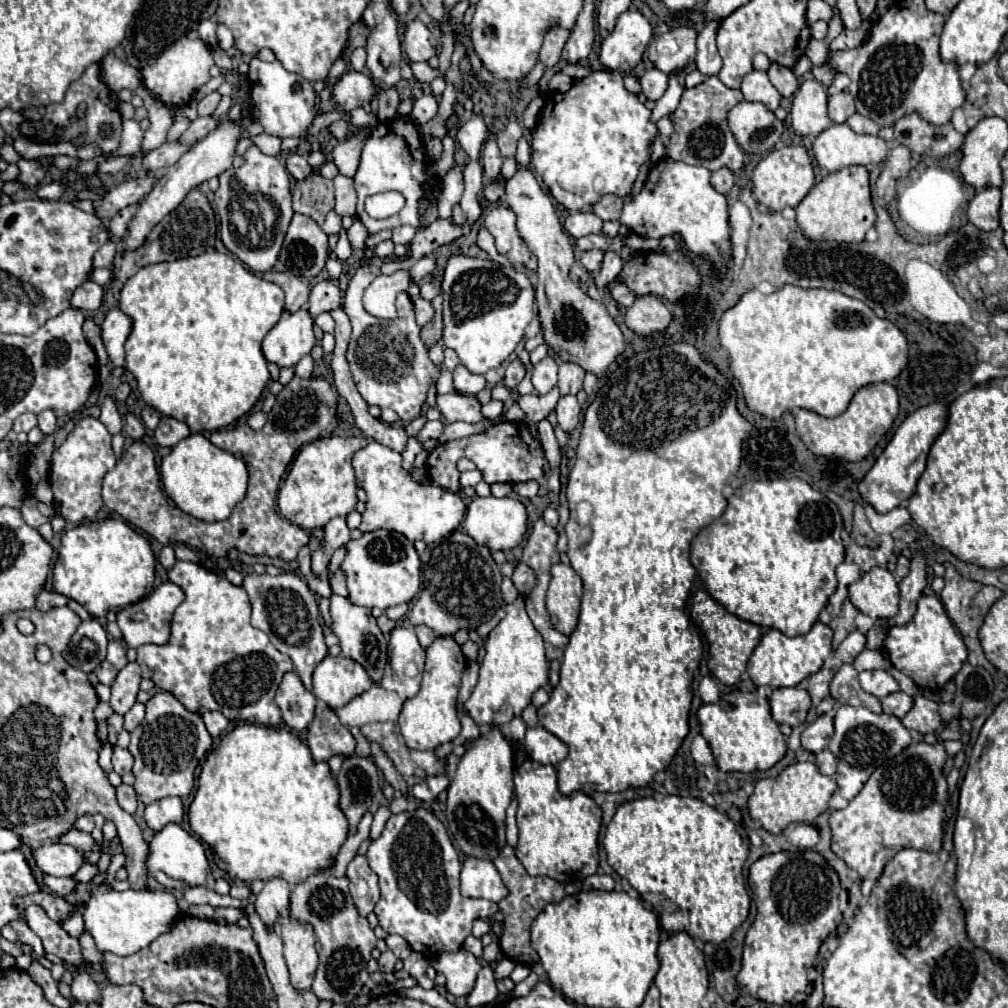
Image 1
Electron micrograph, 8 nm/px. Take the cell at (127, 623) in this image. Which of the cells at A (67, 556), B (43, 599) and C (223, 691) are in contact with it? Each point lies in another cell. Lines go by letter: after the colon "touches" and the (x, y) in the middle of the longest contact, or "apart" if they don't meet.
A: touches (136, 601)
B: apart
C: touches (172, 616)

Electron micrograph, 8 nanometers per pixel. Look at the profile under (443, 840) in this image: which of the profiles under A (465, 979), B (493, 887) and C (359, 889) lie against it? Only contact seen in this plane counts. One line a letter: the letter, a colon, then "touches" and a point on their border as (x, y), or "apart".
A: touches (446, 952)
B: touches (468, 896)
C: touches (377, 878)

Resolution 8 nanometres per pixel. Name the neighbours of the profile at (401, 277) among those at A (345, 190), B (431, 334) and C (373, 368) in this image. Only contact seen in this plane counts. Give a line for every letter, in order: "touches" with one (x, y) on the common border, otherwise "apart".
A: apart
B: apart
C: touches (372, 314)

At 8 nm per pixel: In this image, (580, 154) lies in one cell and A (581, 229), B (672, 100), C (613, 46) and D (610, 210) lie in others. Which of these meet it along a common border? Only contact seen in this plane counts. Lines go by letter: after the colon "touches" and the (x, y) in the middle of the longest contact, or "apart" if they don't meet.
A: touches (580, 210)
B: touches (650, 118)
C: touches (615, 70)
D: touches (605, 195)

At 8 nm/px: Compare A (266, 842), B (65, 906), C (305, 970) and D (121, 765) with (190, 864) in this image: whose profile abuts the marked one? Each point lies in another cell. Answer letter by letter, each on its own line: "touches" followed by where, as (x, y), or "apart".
A: touches (197, 837)
B: apart
C: apart
D: apart

